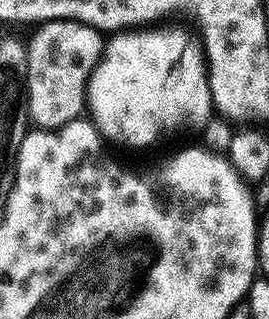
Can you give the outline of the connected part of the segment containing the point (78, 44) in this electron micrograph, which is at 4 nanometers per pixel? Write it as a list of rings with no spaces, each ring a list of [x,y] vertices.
[[[54,19],[34,28],[27,43],[27,113],[30,122],[39,129],[58,129],[80,118],[88,106],[89,84],[103,57],[105,39],[93,27],[73,19]]]

